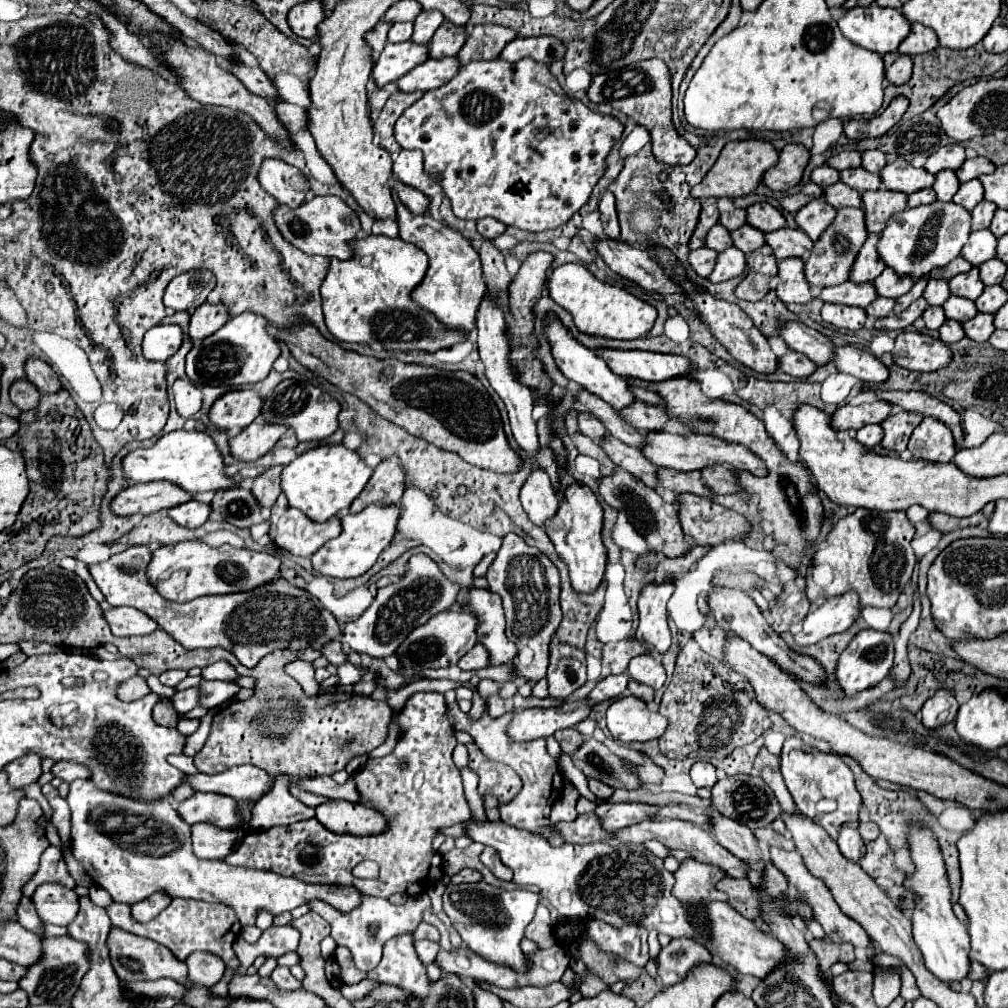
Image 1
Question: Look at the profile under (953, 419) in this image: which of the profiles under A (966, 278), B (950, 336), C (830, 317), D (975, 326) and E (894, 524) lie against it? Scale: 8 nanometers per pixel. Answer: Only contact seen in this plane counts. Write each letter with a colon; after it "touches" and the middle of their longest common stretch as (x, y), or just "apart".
A: apart
B: apart
C: apart
D: apart
E: apart

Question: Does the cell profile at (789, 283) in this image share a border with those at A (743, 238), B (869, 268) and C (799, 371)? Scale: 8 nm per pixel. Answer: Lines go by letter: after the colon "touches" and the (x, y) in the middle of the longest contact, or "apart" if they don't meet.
A: apart
B: apart
C: apart

